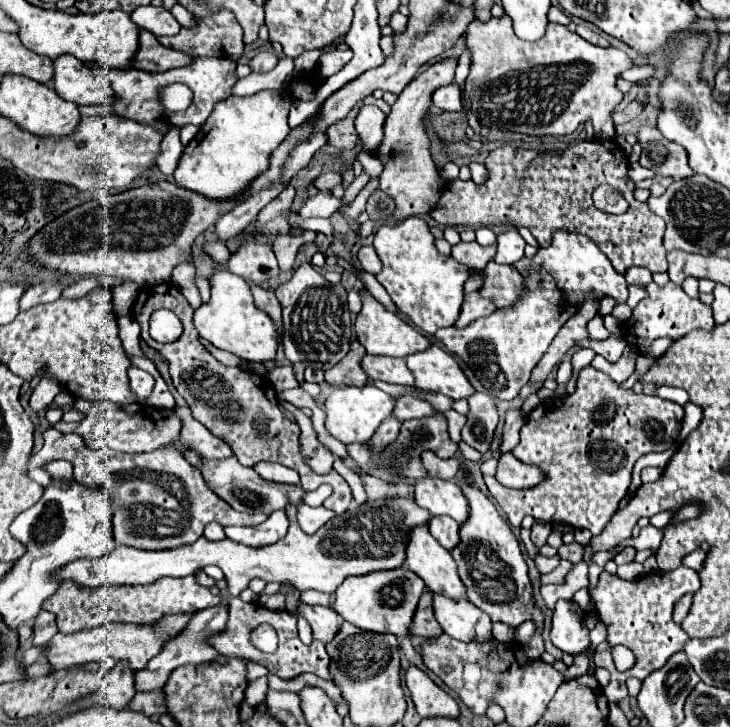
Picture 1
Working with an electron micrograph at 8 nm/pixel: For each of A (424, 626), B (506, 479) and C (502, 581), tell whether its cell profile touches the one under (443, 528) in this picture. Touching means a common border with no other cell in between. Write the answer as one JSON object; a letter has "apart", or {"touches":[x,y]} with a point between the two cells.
{"A":"apart","B":"apart","C":{"touches":[458,538]}}

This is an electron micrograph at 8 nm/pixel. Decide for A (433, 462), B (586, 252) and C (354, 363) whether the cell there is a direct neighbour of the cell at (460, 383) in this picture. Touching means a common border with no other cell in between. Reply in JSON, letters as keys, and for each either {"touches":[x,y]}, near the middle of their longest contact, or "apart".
{"A":"apart","B":{"touches":[447,350]},"C":"apart"}

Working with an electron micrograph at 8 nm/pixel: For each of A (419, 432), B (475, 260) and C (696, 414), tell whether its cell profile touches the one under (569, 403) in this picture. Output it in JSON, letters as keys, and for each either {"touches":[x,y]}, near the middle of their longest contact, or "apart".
{"A":"apart","B":"apart","C":{"touches":[681,424]}}

